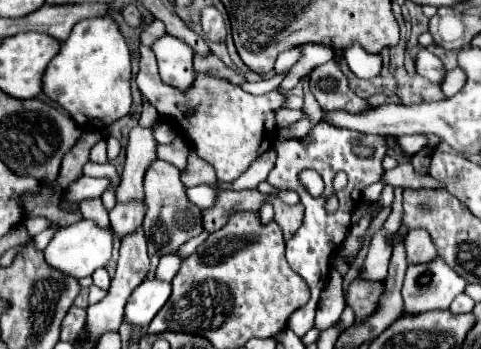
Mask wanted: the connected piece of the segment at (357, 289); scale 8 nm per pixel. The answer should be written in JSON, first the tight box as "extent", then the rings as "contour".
{"extent":[346,280,384,324],"contour":[[[354,280],[350,284],[350,290],[346,294],[346,302],[354,310],[354,314],[356,314],[354,324],[362,324],[370,314],[376,312],[382,292],[384,292],[382,282]]]}

